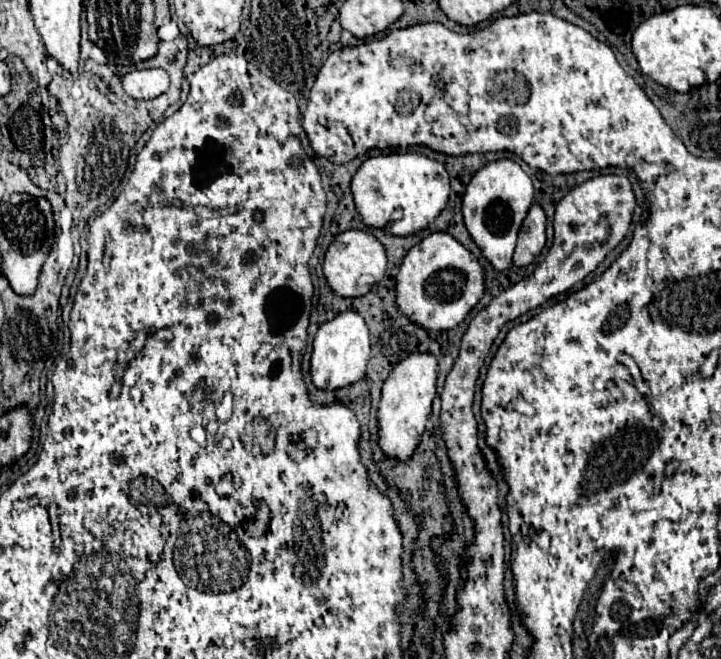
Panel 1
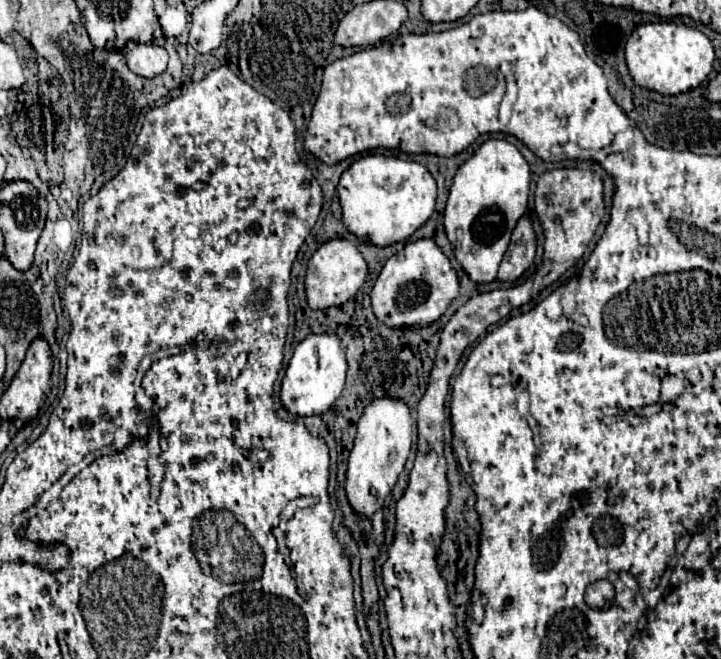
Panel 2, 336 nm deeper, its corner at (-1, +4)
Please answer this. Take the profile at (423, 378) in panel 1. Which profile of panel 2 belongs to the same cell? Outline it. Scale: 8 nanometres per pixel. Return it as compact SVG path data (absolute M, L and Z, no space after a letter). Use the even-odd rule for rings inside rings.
M398 397L374 399L366 405L356 425L356 439L348 459L346 495L352 509L360 515L372 515L382 509L384 499L392 493L412 447L412 415L406 401Z

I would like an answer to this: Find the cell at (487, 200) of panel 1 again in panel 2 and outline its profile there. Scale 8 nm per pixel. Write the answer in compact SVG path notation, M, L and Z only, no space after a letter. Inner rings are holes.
M490 139L486 141L456 173L450 197L444 211L444 227L446 235L454 247L454 255L462 269L468 273L468 277L476 283L490 283L498 275L498 265L506 253L506 247L510 243L510 235L518 223L518 219L526 213L528 207L528 193L530 193L530 167L520 155L520 151L504 141L504 139Z

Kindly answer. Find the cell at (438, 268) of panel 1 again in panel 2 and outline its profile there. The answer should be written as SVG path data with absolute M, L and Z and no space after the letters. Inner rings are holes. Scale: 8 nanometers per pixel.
M418 239L392 255L372 289L372 309L388 327L426 327L438 321L460 293L458 275L434 239Z

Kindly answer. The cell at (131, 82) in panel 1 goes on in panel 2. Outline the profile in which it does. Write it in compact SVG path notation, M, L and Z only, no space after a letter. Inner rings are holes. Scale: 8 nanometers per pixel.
M128 43L124 47L124 57L130 67L140 77L154 77L160 75L166 69L168 63L168 53L164 47L152 45L152 43Z

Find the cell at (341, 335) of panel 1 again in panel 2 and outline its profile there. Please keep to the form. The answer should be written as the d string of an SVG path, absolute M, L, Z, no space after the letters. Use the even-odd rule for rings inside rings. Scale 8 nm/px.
M326 333L308 335L304 341L296 345L286 375L282 379L282 393L280 393L282 405L292 415L300 415L300 417L326 413L344 389L346 371L348 371L346 353L336 335L326 335Z

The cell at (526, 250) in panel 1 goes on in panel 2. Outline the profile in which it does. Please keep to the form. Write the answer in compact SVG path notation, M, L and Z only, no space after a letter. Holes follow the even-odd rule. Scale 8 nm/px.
M524 215L512 233L510 247L500 263L498 279L500 281L518 279L534 263L534 255L536 255L536 233L532 229L532 221Z

